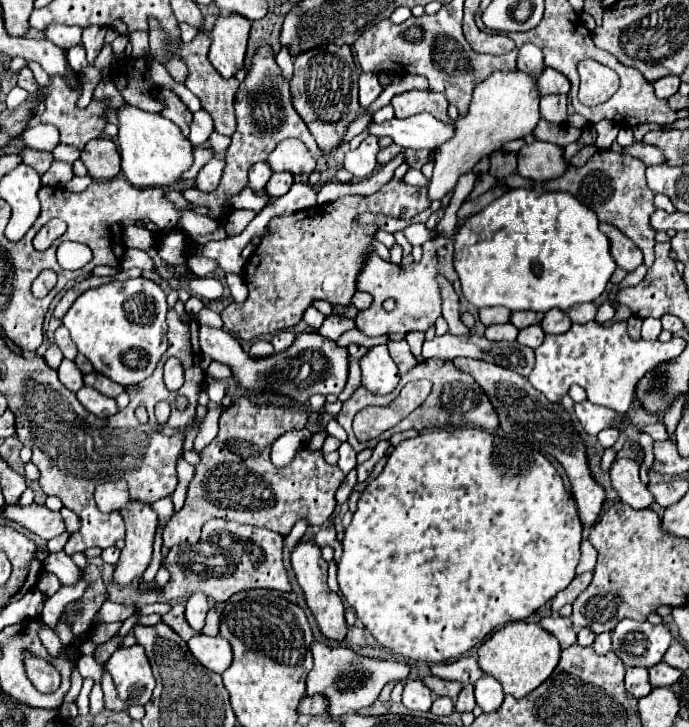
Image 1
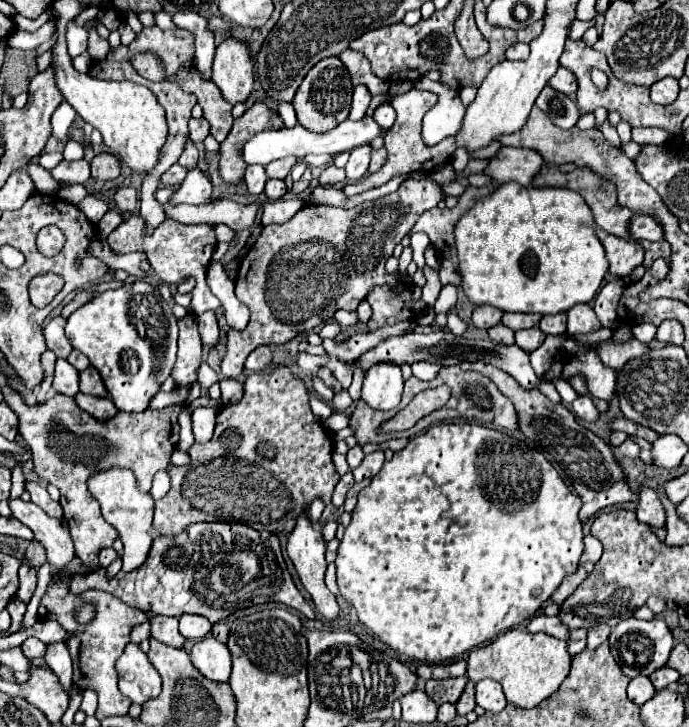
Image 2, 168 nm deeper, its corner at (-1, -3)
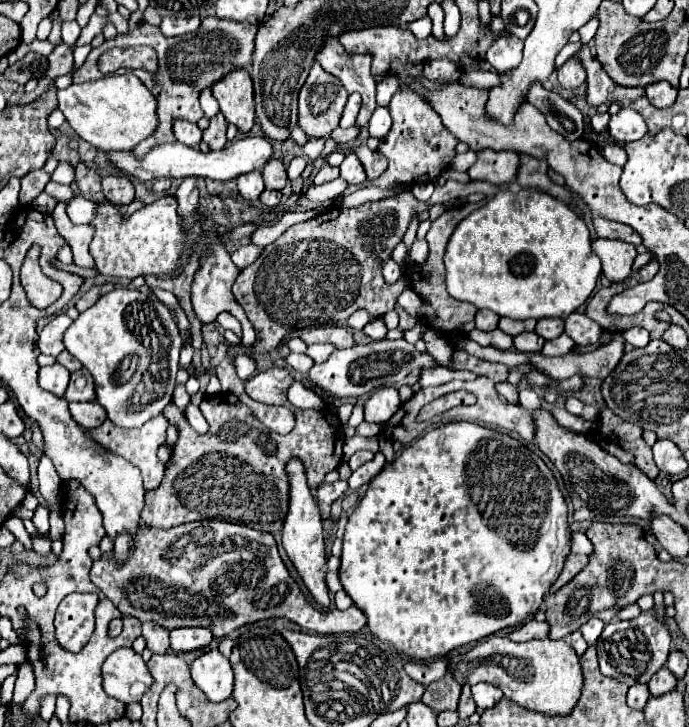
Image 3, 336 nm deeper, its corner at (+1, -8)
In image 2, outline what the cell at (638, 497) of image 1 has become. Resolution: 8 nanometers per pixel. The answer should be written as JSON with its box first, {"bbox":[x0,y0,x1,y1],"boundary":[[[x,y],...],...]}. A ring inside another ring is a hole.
{"bbox":[637,487,665,527],"boundary":[[[637,487],[637,517],[643,523],[649,523],[651,527],[663,527],[665,525],[665,509],[657,497],[657,493],[651,487]]]}

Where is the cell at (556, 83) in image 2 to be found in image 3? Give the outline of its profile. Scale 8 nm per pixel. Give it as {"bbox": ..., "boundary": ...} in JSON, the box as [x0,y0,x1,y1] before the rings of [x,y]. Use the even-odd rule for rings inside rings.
{"bbox":[557,58,585,88],"boundary":[[[569,58],[557,70],[557,74],[559,74],[559,84],[563,88],[577,88],[577,86],[581,86],[585,82],[585,68],[583,68],[581,60],[577,60],[577,58]]]}

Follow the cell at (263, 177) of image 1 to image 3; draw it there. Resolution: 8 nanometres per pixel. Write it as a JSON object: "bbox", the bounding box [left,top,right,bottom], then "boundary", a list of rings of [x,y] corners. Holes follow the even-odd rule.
{"bbox":[237,170,265,202],"boundary":[[[253,170],[253,172],[241,174],[241,176],[237,178],[237,188],[239,188],[239,194],[241,194],[245,200],[249,200],[249,202],[257,200],[257,198],[261,196],[261,192],[265,190],[261,172],[259,172],[259,170]]]}

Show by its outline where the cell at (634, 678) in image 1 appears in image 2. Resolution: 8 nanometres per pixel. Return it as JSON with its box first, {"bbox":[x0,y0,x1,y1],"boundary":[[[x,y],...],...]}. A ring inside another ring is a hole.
{"bbox":[627,675,655,705],"boundary":[[[639,675],[639,677],[631,679],[631,683],[629,683],[629,689],[627,689],[627,695],[629,695],[629,699],[631,699],[633,703],[637,703],[637,705],[643,705],[645,701],[649,701],[649,699],[655,695],[655,687],[651,685],[649,677],[643,677],[643,675]]]}

